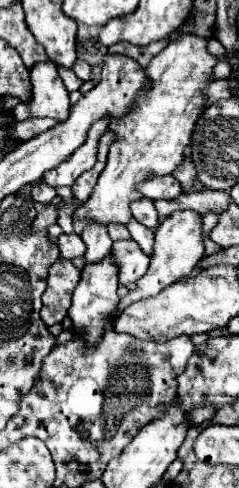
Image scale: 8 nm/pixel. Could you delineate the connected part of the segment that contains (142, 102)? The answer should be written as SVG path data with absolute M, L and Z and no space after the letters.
M178 34L146 68L152 88L140 92L134 106L122 116L110 122L110 130L116 136L110 144L108 162L98 178L98 184L88 198L72 216L74 232L82 234L88 222L100 224L128 224L130 202L142 198L136 184L154 174L170 174L184 158L190 146L194 124L204 106L202 90L212 78L216 58L206 52L206 38L194 34Z

